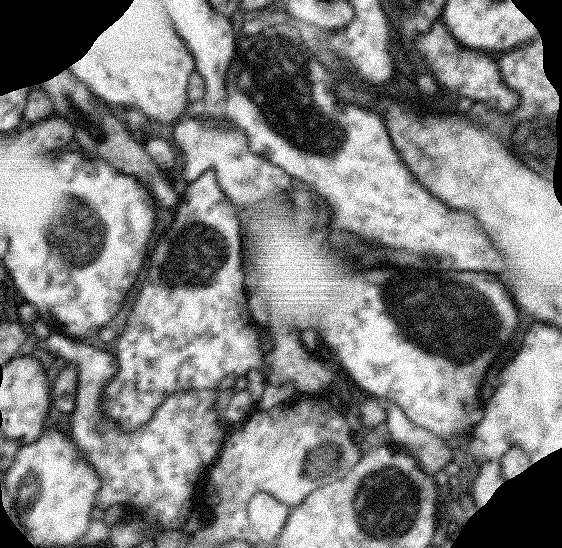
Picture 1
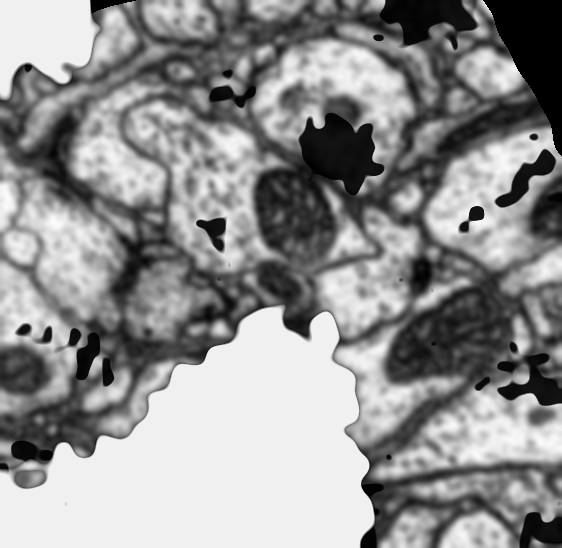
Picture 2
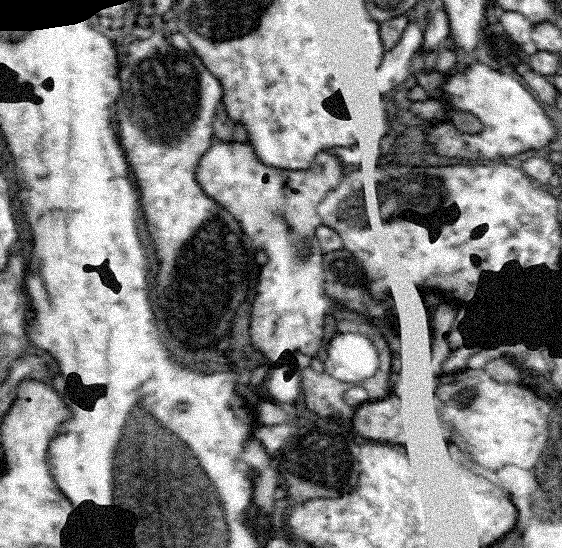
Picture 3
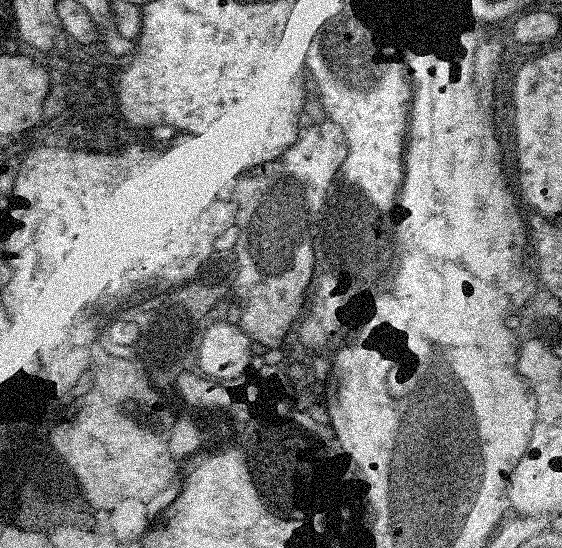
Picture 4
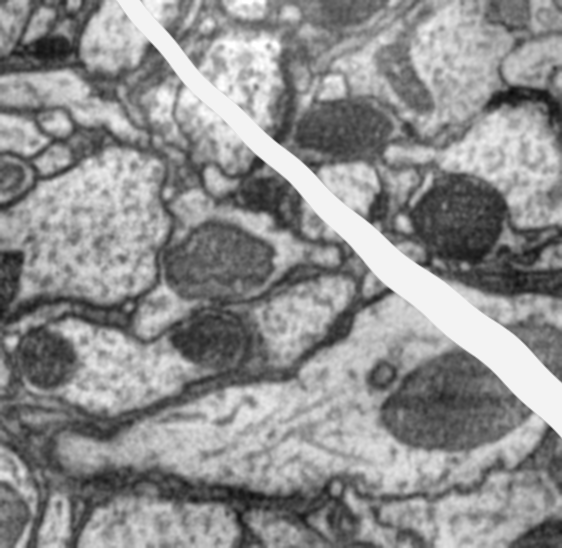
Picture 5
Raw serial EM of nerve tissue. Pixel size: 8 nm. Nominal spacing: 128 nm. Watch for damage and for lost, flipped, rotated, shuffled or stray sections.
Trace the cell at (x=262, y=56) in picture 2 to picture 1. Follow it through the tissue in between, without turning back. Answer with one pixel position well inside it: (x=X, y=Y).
(x=28, y=312)

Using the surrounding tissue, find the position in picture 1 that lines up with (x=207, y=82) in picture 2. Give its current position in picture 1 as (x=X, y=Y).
(x=69, y=373)

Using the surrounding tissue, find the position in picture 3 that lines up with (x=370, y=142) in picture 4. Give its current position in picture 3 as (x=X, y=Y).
(x=172, y=174)

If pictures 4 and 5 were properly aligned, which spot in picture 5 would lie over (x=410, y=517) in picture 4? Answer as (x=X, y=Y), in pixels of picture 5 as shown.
(x=531, y=332)

